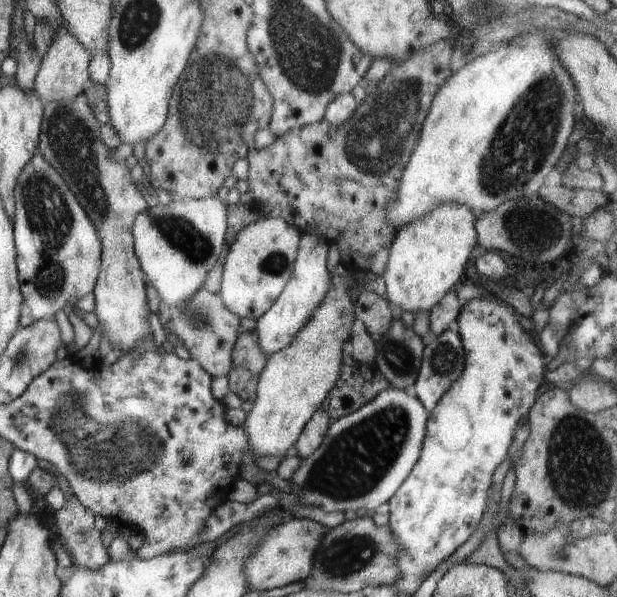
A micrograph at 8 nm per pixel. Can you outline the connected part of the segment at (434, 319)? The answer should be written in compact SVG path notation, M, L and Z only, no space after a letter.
M456 283L456 285L442 297L441 303L438 303L438 306L429 312L429 335L422 337L425 342L440 335L442 331L446 331L448 326L452 326L456 322L456 319L458 319L458 315L460 315L460 311L462 311L463 307L463 304L461 304L456 296L460 288L461 285Z

